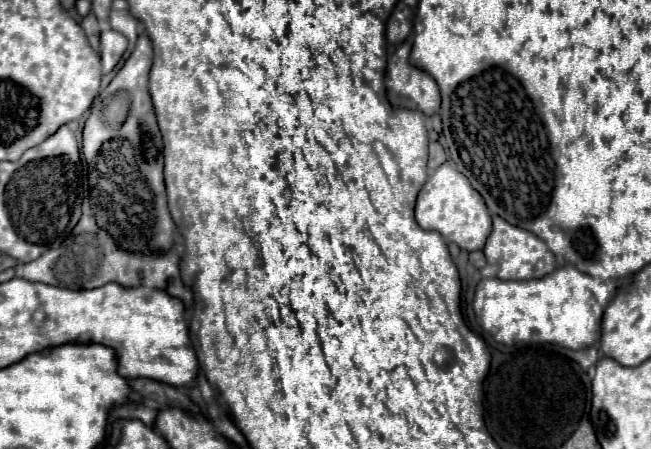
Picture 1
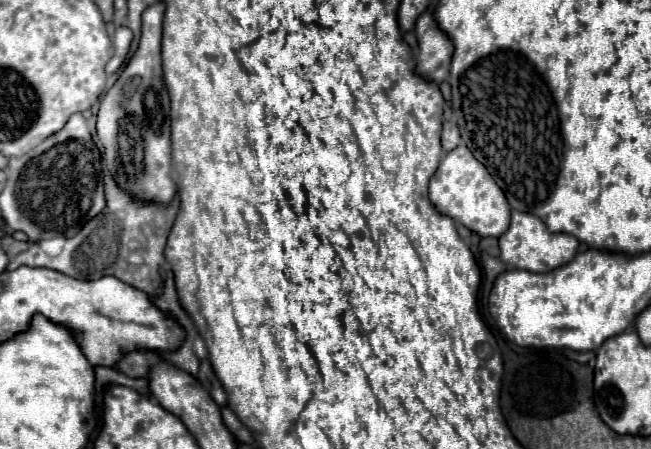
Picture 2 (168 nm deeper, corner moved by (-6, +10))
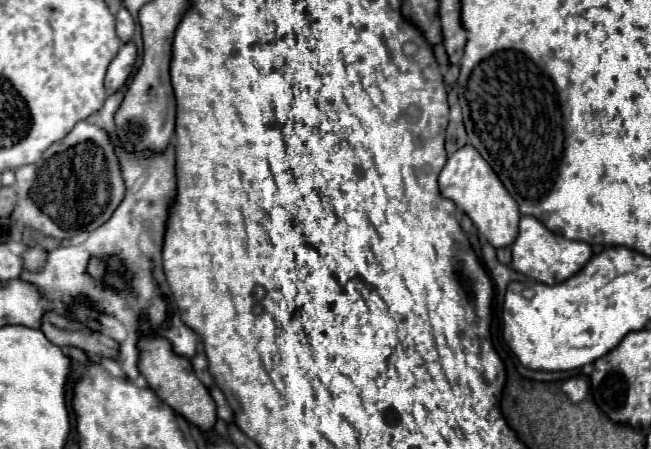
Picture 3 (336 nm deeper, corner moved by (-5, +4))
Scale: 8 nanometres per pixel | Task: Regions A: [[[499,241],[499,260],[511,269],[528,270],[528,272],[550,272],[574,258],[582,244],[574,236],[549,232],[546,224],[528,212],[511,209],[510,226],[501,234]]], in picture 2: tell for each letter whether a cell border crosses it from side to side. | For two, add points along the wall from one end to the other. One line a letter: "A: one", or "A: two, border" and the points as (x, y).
A: one

